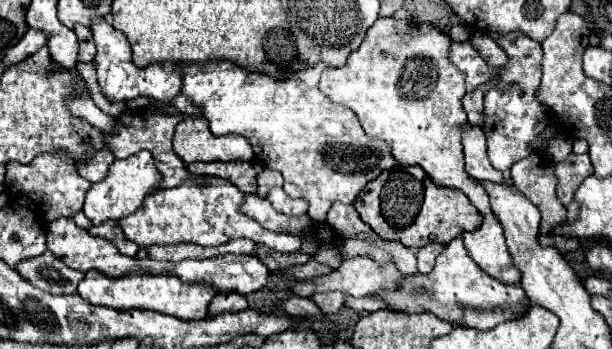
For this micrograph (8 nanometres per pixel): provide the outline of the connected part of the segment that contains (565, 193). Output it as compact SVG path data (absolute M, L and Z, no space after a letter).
M572 152L566 160L556 162L554 168L556 168L556 178L558 178L558 186L556 186L558 200L564 206L570 206L580 182L584 178L588 178L588 174L594 172L590 158L588 158L588 154L574 154Z

